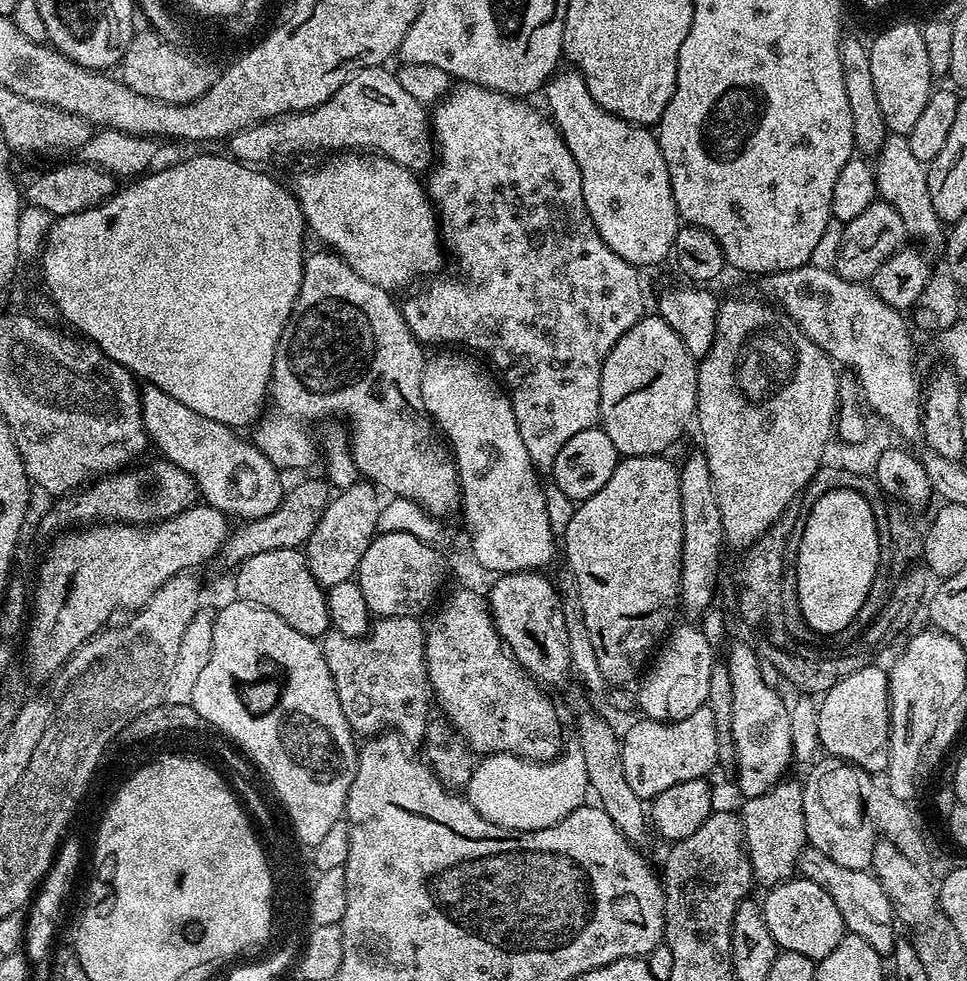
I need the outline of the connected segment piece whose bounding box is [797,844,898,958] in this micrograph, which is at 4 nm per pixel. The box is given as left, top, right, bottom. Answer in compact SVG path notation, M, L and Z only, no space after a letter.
M809 844L805 845L797 860L797 871L803 879L814 882L830 894L838 912L842 914L845 929L851 935L866 938L866 942L873 946L882 958L891 955L898 939L895 912L892 903L886 898L885 891L882 890L880 880L872 875L871 871L840 866L830 860L824 852Z

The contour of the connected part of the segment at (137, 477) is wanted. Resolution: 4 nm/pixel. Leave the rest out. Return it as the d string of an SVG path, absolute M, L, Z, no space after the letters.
M156 458L153 464L148 464L145 468L140 467L129 466L97 479L91 486L81 487L59 497L55 501L56 505L41 518L41 530L56 534L73 526L88 526L93 522L108 521L154 526L197 503L198 491L195 481L178 466L163 458Z

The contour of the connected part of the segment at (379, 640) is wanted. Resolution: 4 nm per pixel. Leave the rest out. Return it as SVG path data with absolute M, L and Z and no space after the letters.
M382 616L362 638L348 638L346 634L329 630L322 637L326 666L334 678L334 690L338 690L338 702L342 702L342 714L350 722L352 731L360 738L371 738L391 730L405 741L423 741L424 731L430 719L430 689L428 663L424 649L425 625L414 616Z

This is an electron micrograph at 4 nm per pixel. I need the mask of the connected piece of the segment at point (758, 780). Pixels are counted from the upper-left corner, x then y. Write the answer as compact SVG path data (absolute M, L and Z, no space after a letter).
M736 644L726 656L730 674L730 690L734 694L732 737L736 747L735 771L740 772L741 797L766 794L785 775L784 768L794 764L790 736L790 708L768 685L765 669L757 649L748 644Z

